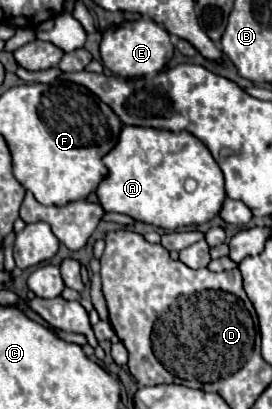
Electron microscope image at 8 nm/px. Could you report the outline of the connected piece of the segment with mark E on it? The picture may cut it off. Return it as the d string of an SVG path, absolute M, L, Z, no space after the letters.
M152 19L126 21L118 27L112 27L102 35L102 43L100 43L100 55L102 55L104 67L128 79L156 75L172 59L172 53L174 53L174 47L170 43L168 31L158 23L154 23Z

